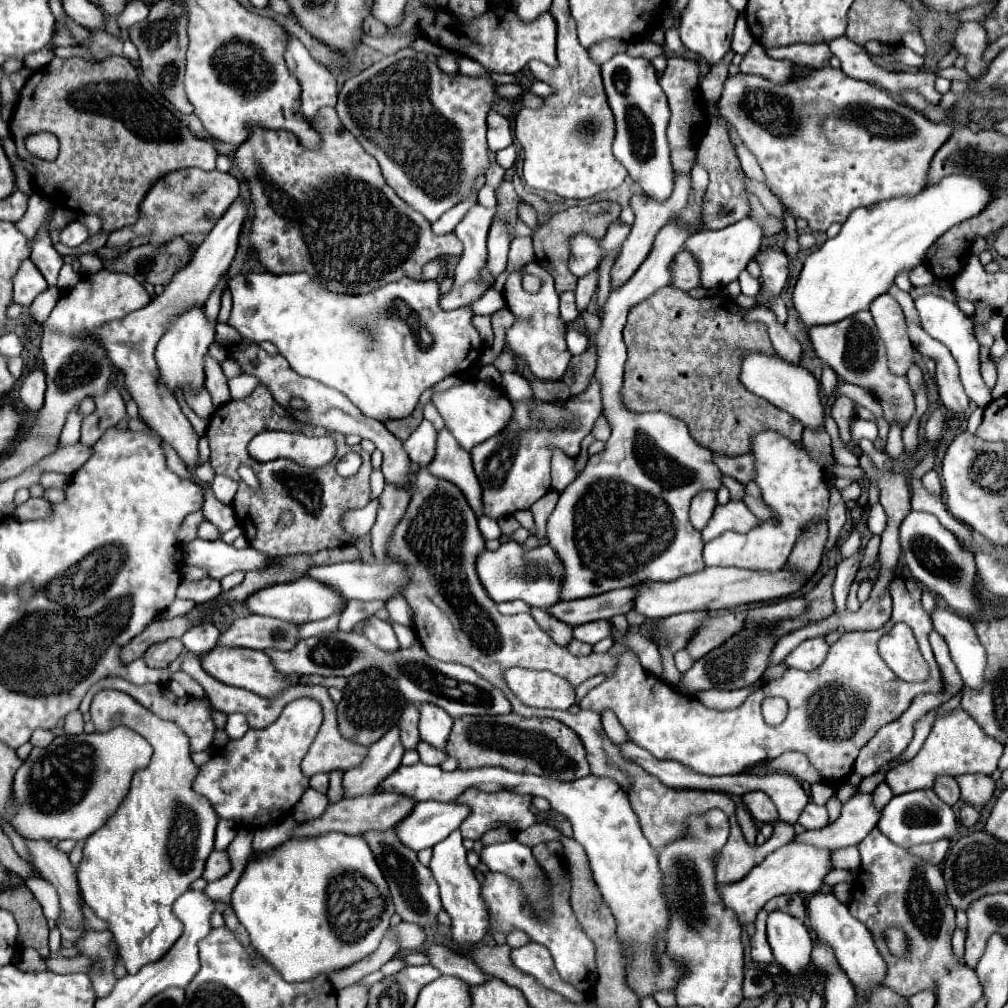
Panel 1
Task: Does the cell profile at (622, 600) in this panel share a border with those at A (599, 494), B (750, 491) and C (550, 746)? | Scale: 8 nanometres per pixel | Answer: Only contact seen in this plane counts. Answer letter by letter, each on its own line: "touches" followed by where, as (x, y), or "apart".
A: touches (598, 594)
B: apart
C: apart

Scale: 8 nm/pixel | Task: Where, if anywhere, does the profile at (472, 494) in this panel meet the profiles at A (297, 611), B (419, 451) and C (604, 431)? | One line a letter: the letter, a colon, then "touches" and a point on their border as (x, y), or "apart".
A: apart
B: touches (435, 451)
C: apart

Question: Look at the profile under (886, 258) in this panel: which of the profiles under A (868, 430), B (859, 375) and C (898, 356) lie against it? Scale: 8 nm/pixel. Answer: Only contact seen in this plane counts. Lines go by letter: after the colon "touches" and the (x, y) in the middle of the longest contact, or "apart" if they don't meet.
A: apart
B: touches (839, 321)
C: touches (875, 298)

